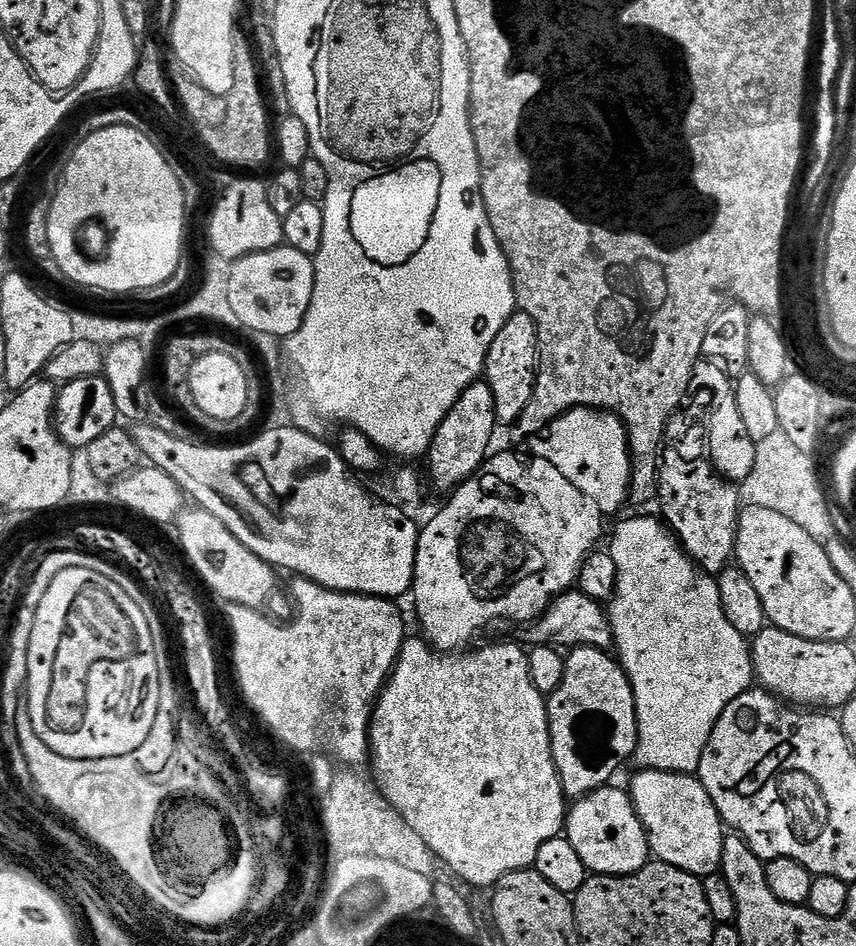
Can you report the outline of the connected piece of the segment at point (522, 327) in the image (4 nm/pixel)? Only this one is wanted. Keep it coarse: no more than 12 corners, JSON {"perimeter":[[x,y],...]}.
{"perimeter":[[517,310],[486,354],[497,425],[534,394],[536,327]]}

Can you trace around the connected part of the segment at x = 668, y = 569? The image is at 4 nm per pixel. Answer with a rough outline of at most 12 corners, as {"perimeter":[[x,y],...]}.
{"perimeter":[[659,519],[612,536],[635,767],[700,771],[754,684],[716,580]]}

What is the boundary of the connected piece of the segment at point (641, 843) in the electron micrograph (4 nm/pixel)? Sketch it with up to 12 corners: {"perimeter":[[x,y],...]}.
{"perimeter":[[595,788],[566,812],[566,839],[597,876],[650,863],[632,797]]}

